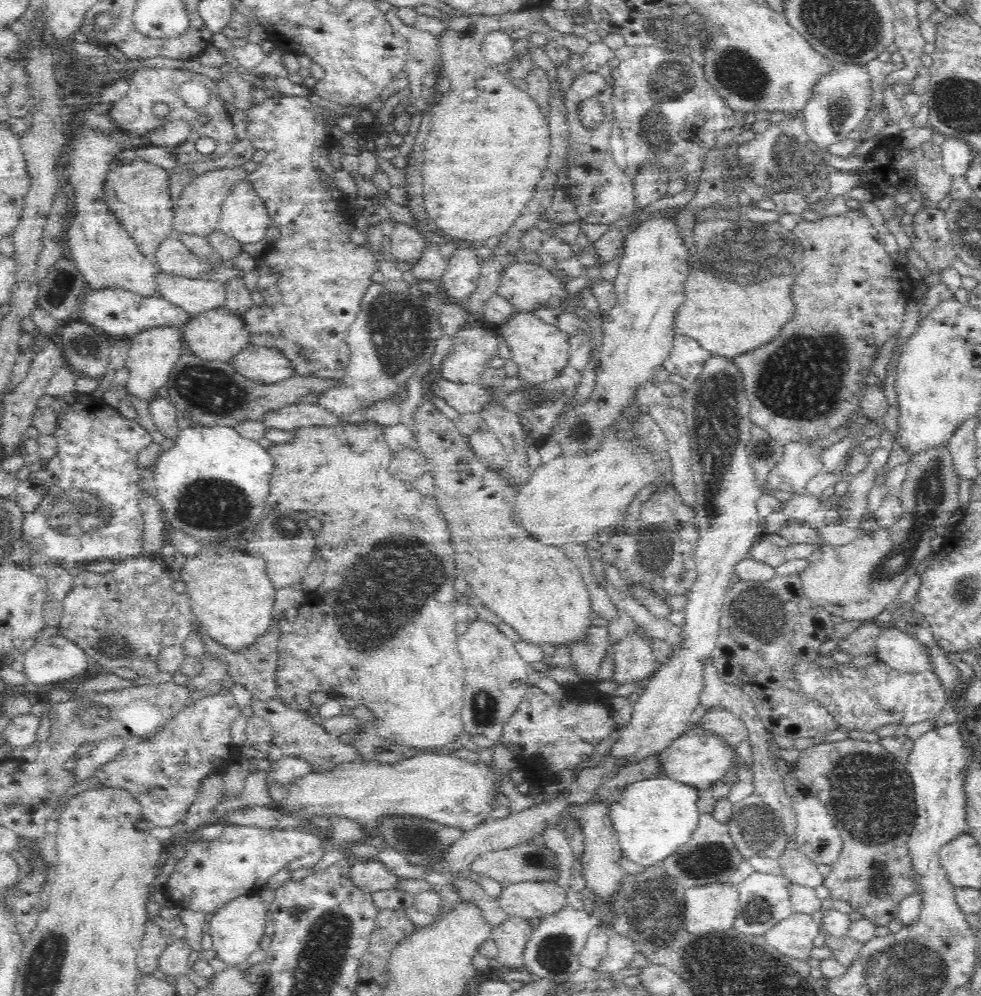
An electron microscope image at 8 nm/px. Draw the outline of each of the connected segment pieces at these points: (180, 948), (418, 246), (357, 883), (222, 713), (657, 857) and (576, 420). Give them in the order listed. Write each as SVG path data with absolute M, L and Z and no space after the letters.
M185 936L175 938L174 943L167 945L162 953L159 970L173 977L186 974L190 969L190 964L193 964L196 950Z
M406 223L395 224L390 234L391 252L396 261L412 263L418 261L428 244L423 232Z
M352 861L349 880L355 888L365 894L395 889L398 882L380 861Z
M221 690L217 694L203 695L186 708L183 708L174 718L154 734L127 743L125 748L114 759L103 763L95 773L102 786L126 787L137 794L142 803L142 811L151 826L172 828L176 824L184 824L189 814L190 806L198 802L198 793L205 787L206 781L222 778L227 766L239 760L242 756L241 746L232 742L230 725L239 714L235 695L230 691Z
M668 776L643 779L628 784L620 790L619 797L612 806L612 821L618 833L621 852L641 866L659 864L670 854L674 854L680 846L690 840L699 826L701 814L698 812L698 806L696 806L698 798L700 798L699 793L700 790L690 786L690 784L679 782L677 779Z
M666 208L650 215L625 238L618 276L614 281L617 304L602 314L604 337L598 367L600 373L597 373L592 402L571 412L557 432L565 454L594 450L602 438L602 430L612 426L614 418L622 416L620 410L624 406L639 406L635 401L636 386L650 380L650 374L656 366L663 364L674 344L674 316L682 304L682 286L690 274L690 250L678 226L680 210Z

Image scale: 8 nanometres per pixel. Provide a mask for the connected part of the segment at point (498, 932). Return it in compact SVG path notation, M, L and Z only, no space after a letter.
M512 914L507 915L504 922L496 924L491 934L491 939L498 949L495 966L503 969L523 969L524 946L533 933L533 929L529 919Z

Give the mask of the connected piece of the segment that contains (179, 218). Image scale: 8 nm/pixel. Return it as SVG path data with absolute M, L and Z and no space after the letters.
M216 168L216 170L208 170L195 175L176 200L173 222L175 232L189 232L190 234L207 236L212 230L218 229L219 210L224 199L238 183L246 181L249 182L249 178L248 172L244 168Z

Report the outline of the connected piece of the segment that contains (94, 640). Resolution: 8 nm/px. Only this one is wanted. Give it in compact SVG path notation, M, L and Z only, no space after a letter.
M136 555L121 559L106 574L84 569L73 578L70 592L64 597L63 613L58 624L60 635L76 643L104 671L110 667L126 666L140 676L154 677L158 673L154 663L156 656L169 646L181 645L190 634L191 622L196 619L186 595L174 591L172 584L176 579L160 559Z

